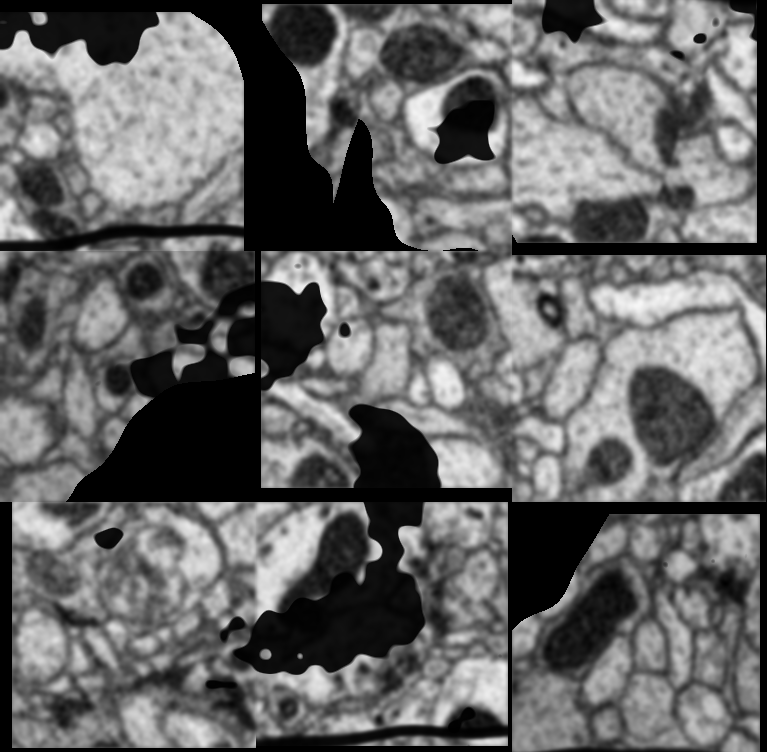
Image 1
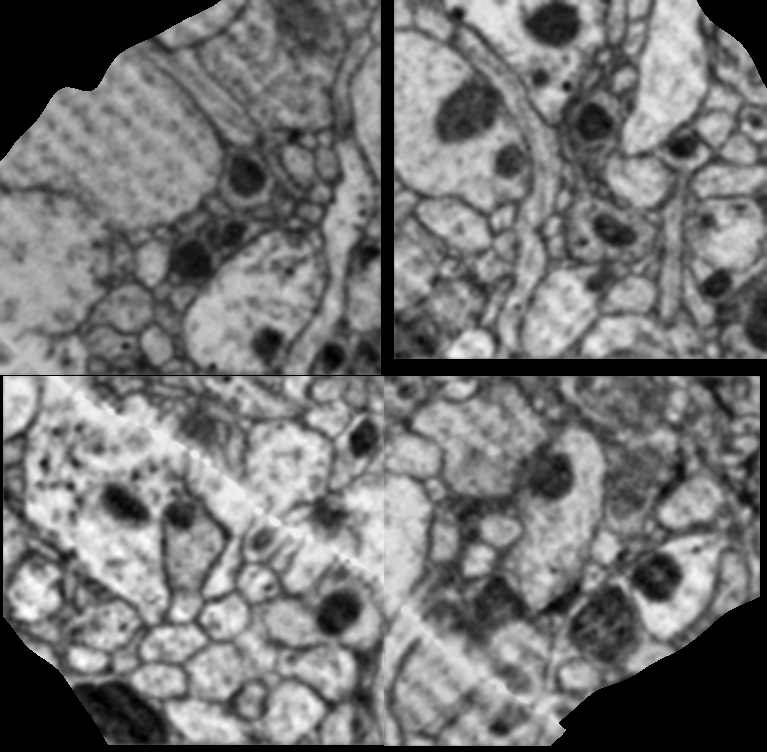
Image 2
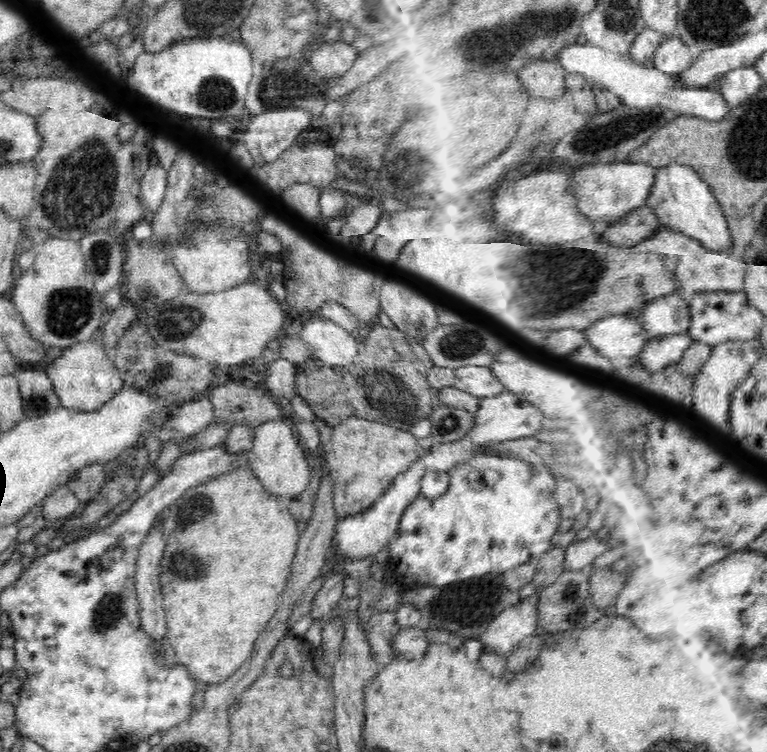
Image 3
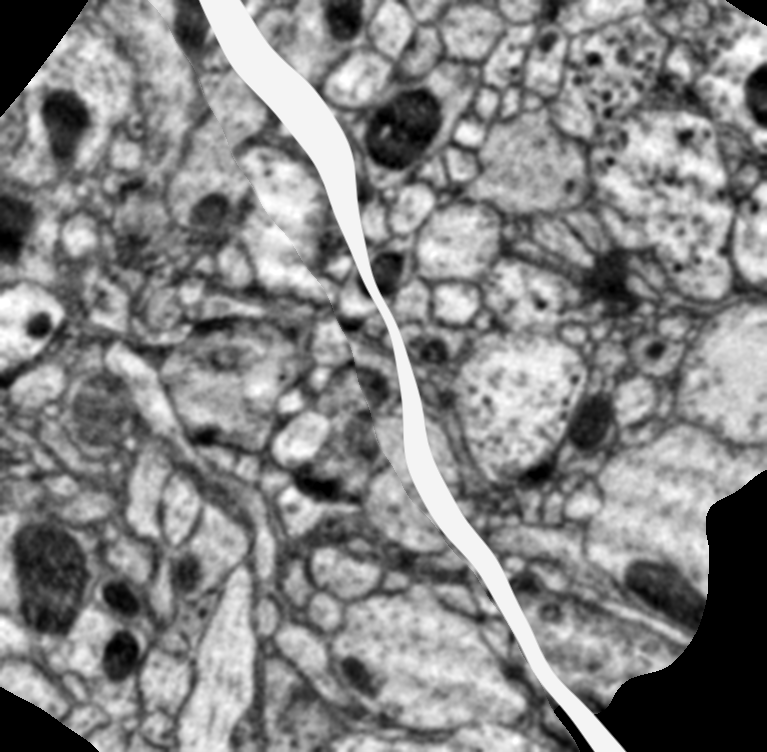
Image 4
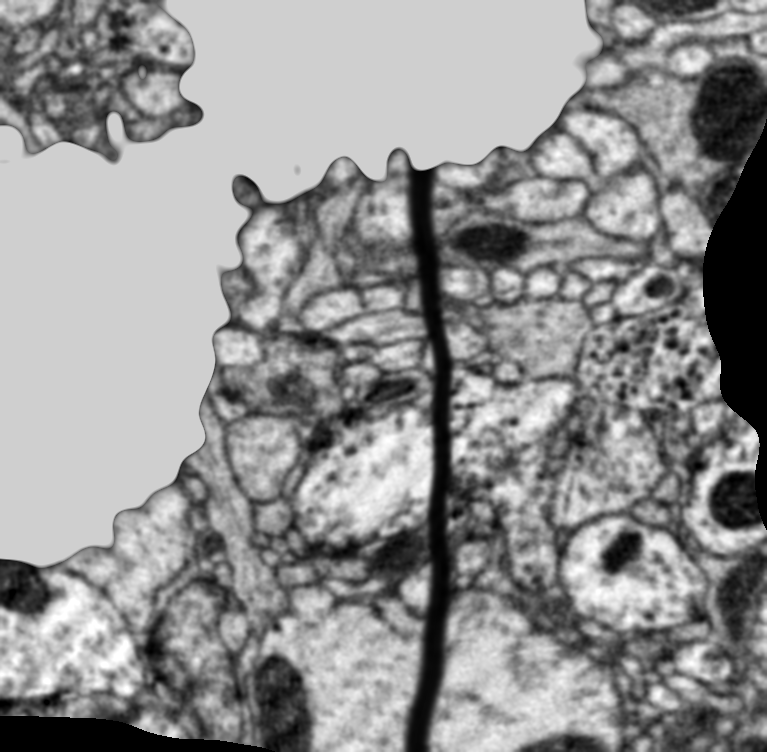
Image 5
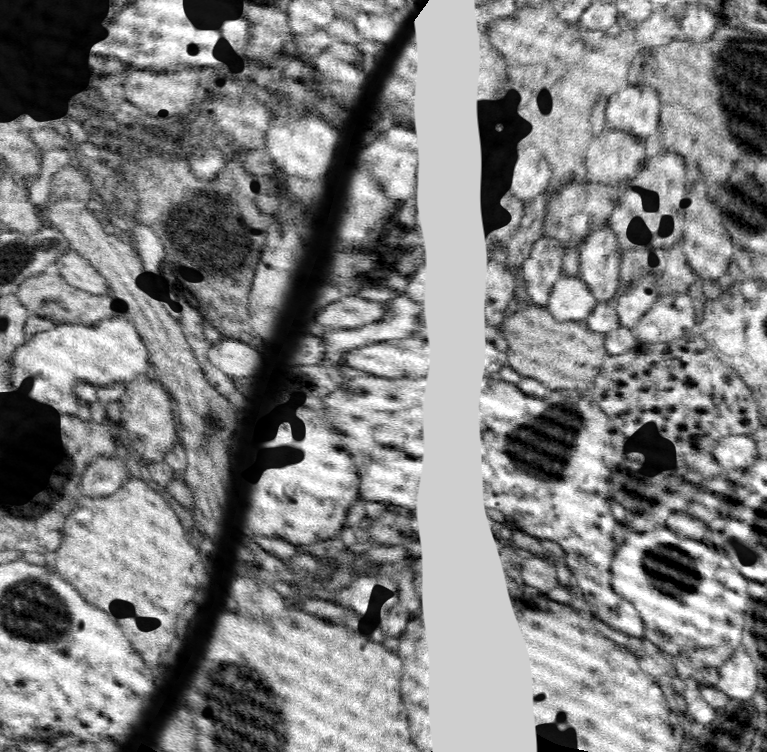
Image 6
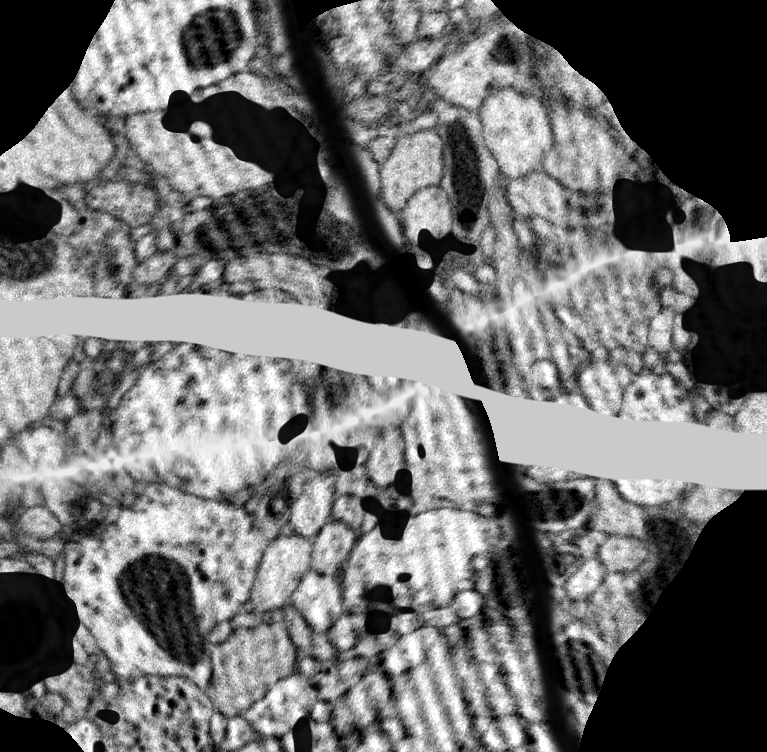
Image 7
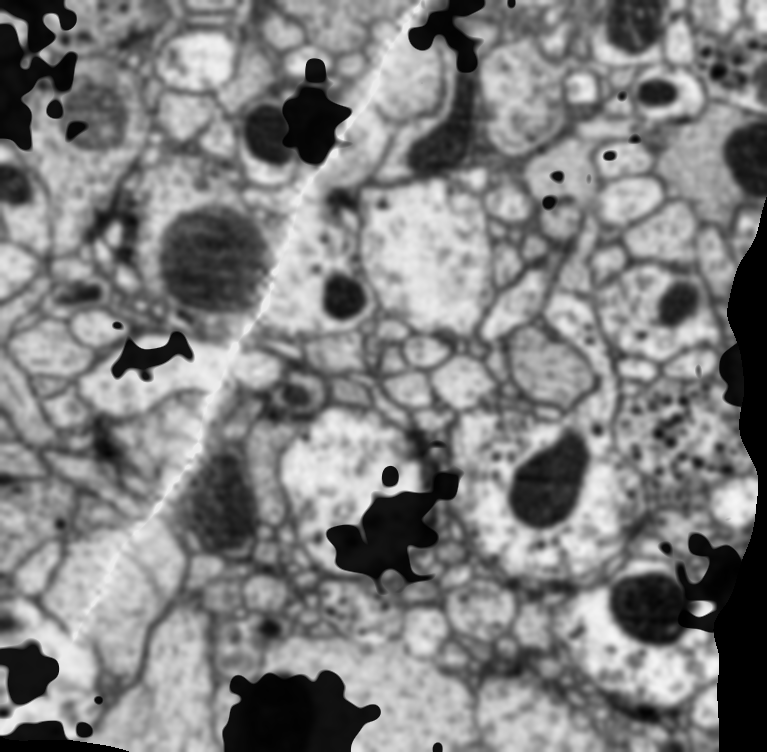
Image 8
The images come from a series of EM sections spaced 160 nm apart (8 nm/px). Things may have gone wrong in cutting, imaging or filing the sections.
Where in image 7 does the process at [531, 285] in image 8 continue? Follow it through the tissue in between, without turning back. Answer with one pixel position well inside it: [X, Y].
[316, 598]

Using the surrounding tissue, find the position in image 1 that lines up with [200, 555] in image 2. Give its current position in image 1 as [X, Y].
[261, 680]

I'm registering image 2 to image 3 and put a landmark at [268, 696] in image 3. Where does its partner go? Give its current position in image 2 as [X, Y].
[311, 69]

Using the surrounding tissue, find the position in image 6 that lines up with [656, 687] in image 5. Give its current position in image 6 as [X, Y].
[703, 698]

